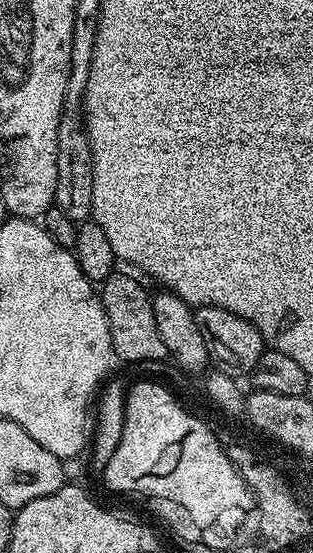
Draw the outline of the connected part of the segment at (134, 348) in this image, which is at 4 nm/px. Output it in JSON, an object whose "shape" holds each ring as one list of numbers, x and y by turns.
{"shape":[[114,271,105,281,100,282,99,296,103,311,107,315,107,327,111,331,113,355,118,362,161,361,169,357,163,335,159,335,159,327,155,327,155,311,150,290,145,290,135,278]]}

